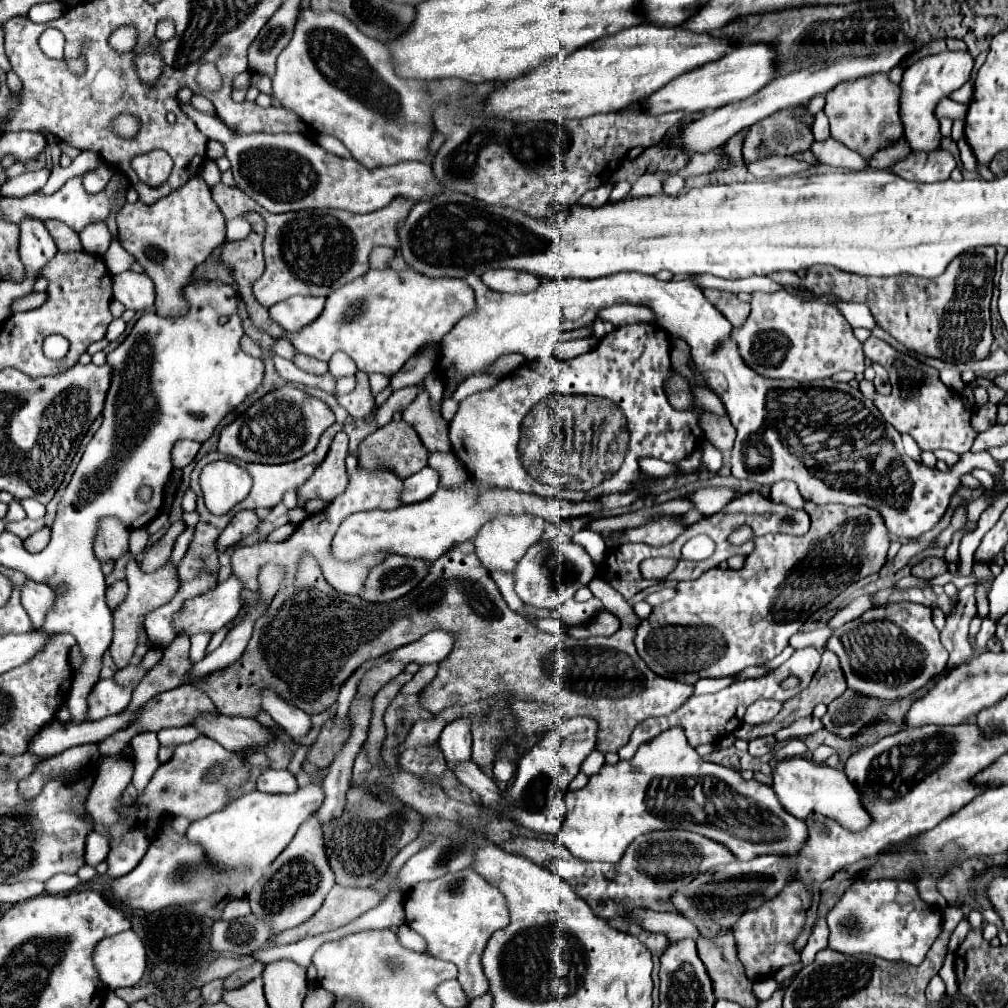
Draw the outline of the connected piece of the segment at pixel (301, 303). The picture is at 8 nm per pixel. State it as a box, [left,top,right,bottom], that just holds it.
[269,297,325,333]

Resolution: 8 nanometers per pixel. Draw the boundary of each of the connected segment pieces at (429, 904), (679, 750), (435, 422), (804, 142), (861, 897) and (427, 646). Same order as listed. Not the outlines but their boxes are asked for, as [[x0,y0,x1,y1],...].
[[403,871,509,1003],[557,727,807,863],[403,383,451,451],[743,109,813,161],[827,879,943,965],[385,631,455,665]]

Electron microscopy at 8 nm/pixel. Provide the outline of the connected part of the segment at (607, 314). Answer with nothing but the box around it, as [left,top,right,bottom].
[599,305,655,325]

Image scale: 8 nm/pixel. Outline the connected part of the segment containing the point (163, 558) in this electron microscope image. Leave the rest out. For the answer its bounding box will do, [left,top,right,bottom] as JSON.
[141,521,185,573]

